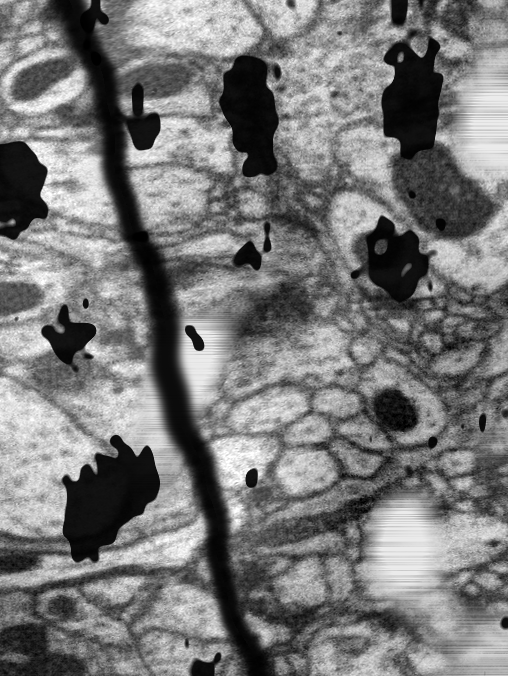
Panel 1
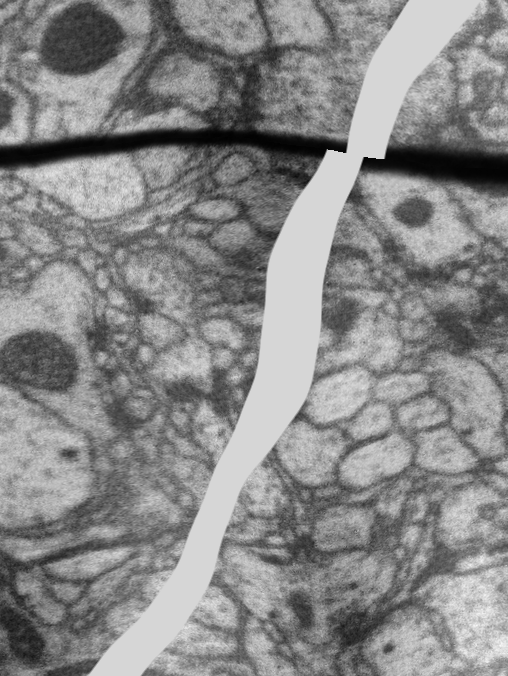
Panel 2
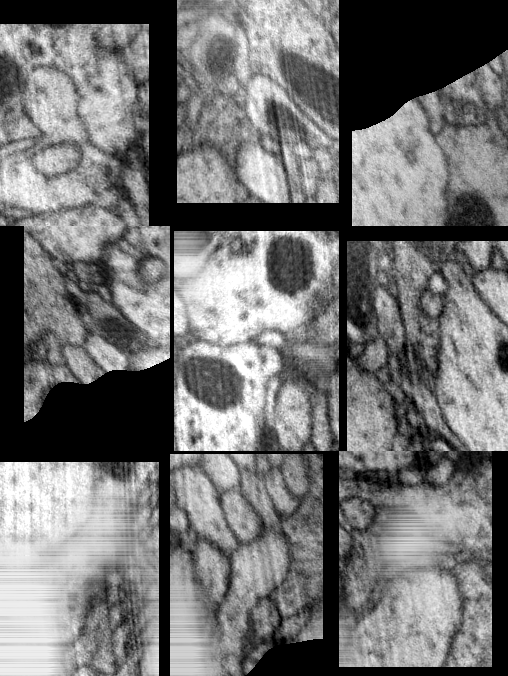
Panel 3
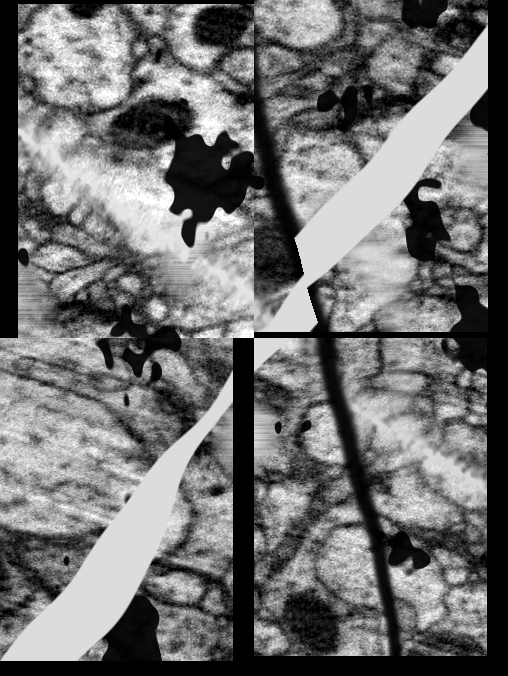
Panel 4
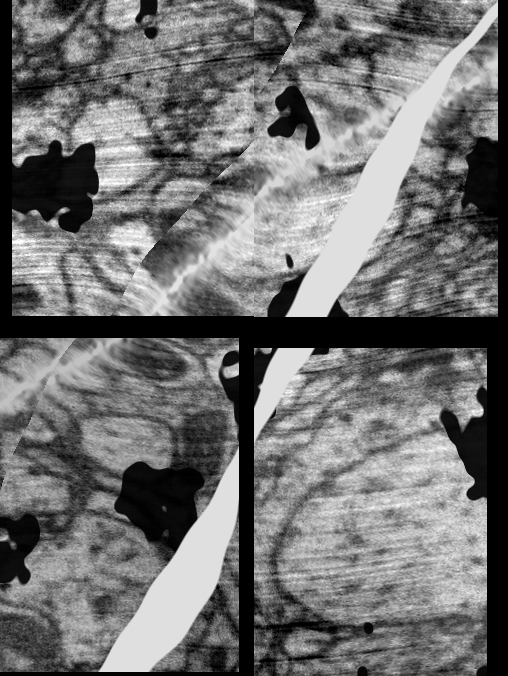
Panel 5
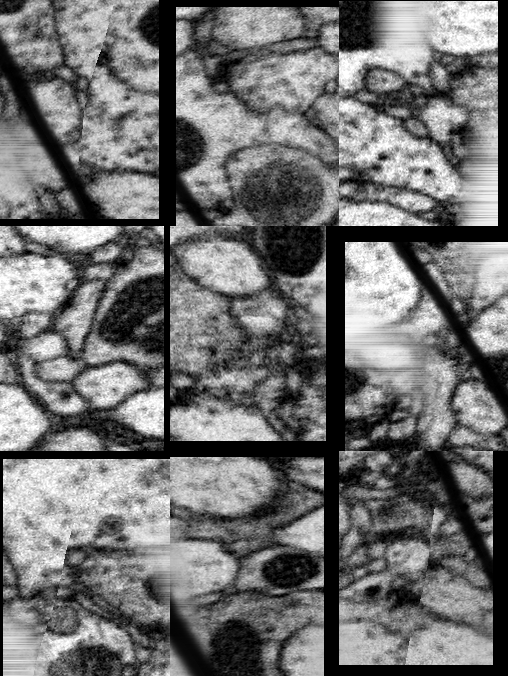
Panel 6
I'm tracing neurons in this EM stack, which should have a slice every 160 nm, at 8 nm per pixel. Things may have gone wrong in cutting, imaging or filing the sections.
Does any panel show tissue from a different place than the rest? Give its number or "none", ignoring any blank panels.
none

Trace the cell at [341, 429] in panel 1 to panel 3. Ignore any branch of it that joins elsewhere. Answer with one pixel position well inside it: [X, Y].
[241, 518]

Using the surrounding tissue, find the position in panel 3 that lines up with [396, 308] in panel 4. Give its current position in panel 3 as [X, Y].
[38, 255]

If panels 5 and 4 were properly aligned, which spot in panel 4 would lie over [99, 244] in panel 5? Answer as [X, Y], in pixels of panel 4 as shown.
[362, 307]

